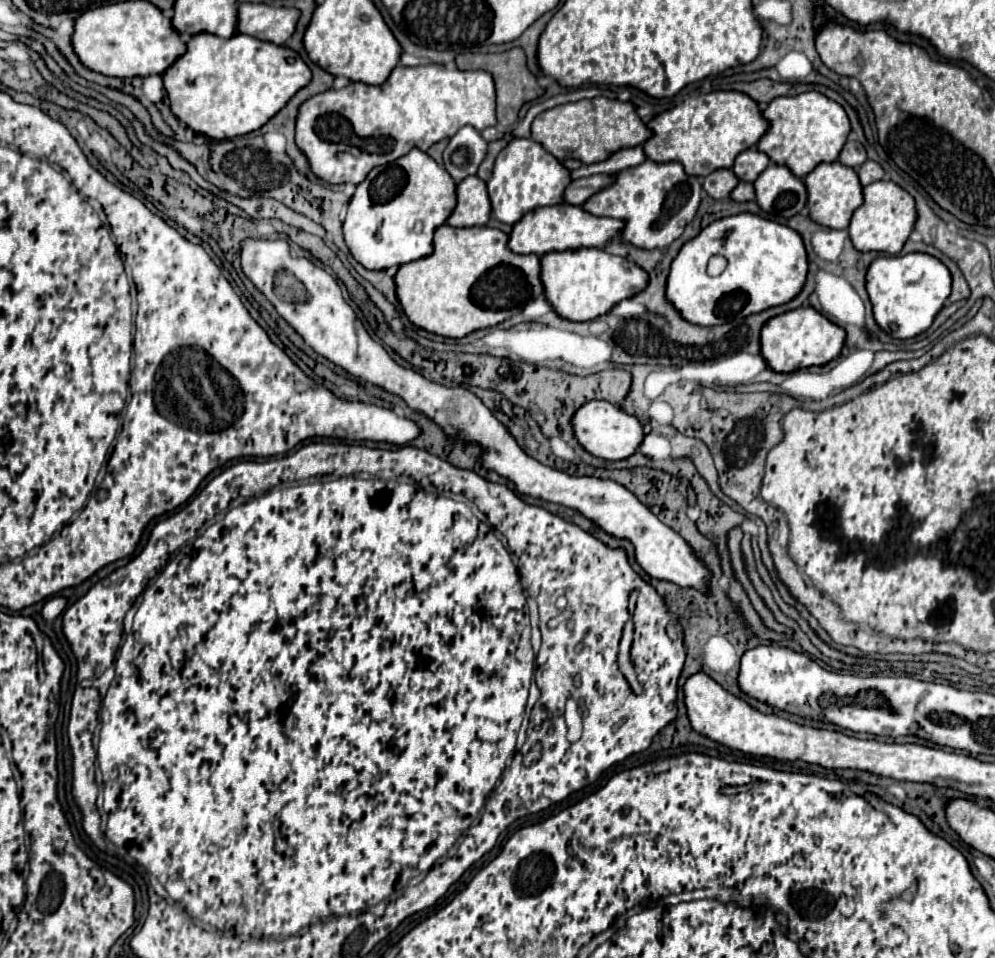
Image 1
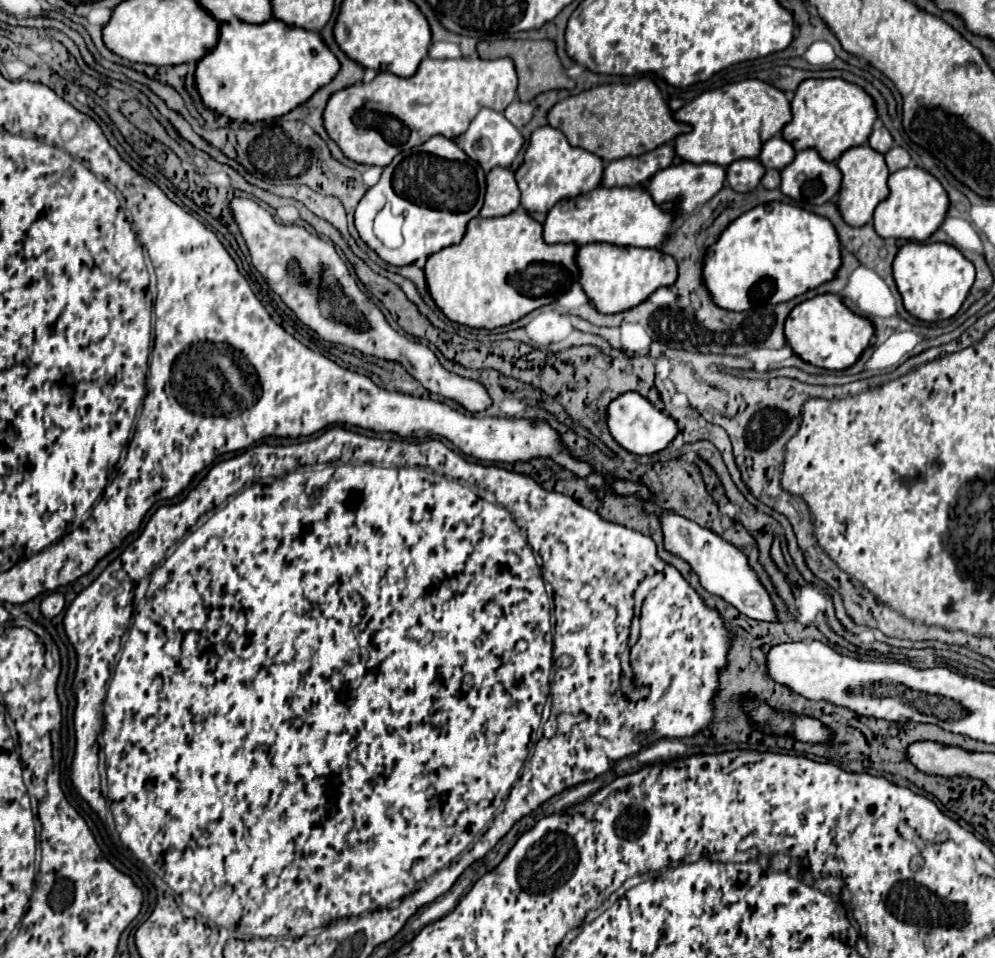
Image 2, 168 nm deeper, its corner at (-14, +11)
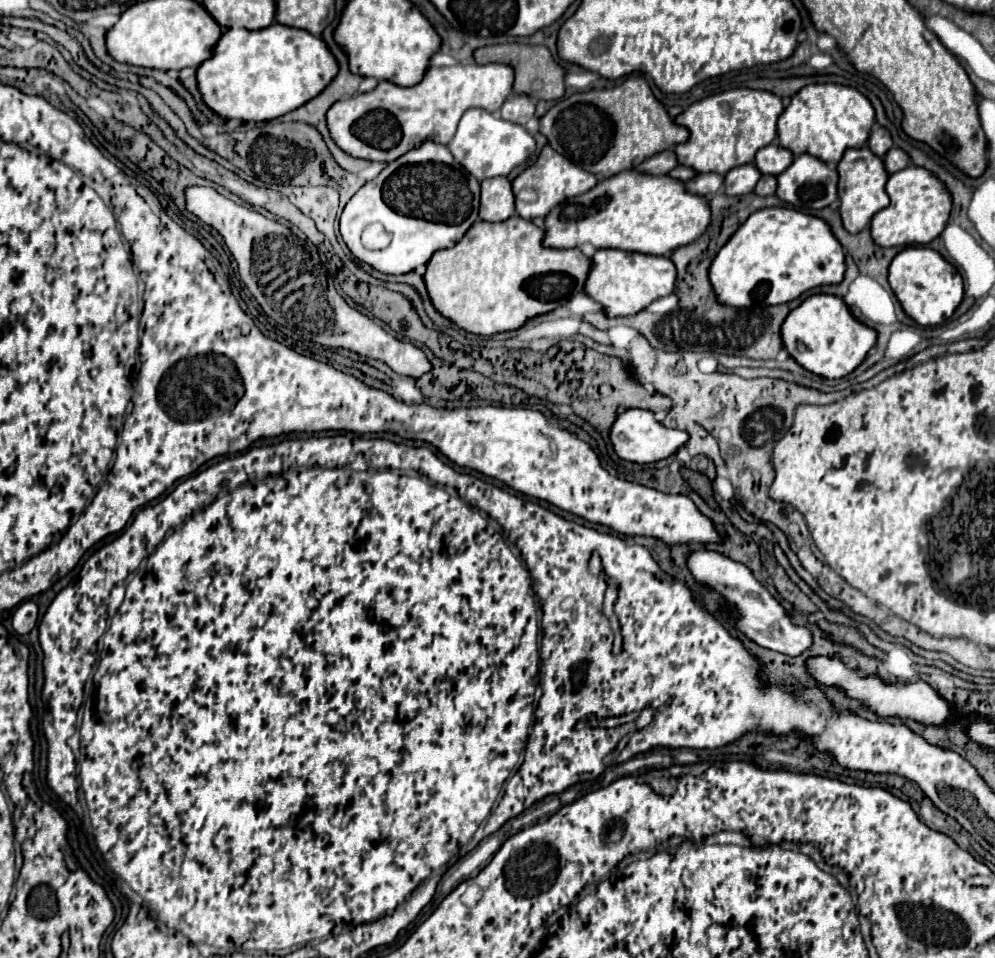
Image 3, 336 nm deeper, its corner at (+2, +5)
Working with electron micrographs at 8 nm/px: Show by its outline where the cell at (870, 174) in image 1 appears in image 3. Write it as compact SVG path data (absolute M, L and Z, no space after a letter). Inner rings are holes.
M892 147L892 149L884 155L882 161L884 161L886 171L892 175L892 173L896 173L896 171L900 171L900 169L904 169L904 167L908 165L908 155L906 155L902 149Z

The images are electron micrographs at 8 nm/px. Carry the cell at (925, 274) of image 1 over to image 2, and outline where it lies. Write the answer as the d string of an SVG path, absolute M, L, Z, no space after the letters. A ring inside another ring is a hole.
M906 243L894 259L894 279L904 299L904 307L920 321L944 321L958 313L972 283L974 265L948 243Z

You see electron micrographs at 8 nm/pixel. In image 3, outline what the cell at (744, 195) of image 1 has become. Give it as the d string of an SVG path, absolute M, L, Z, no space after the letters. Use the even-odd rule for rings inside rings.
M762 175L760 181L756 183L754 191L758 195L774 195L774 191L776 191L776 177L774 175Z

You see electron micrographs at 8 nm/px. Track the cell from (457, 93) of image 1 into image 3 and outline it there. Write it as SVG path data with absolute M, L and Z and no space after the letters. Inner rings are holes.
M502 63L428 67L422 81L414 87L398 87L390 81L380 81L368 93L336 101L326 113L326 127L332 141L344 153L366 161L390 163L428 139L446 145L454 137L464 111L472 107L482 107L490 113L500 111L512 91L512 79L512 67Z

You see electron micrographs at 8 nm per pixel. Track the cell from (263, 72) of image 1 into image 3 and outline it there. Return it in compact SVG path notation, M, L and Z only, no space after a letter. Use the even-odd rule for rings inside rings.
M274 23L270 27L248 31L230 27L218 39L214 53L198 71L198 89L204 103L224 119L270 121L294 111L308 99L314 99L336 75L336 59L320 37L294 27Z

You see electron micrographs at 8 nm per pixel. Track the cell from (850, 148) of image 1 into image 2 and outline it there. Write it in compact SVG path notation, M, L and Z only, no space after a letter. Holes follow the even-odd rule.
M876 121L876 123L874 123L874 131L872 131L870 139L868 139L868 145L870 145L872 149L876 149L878 153L888 153L888 151L892 149L894 139L892 139L890 131L882 125L882 121Z

